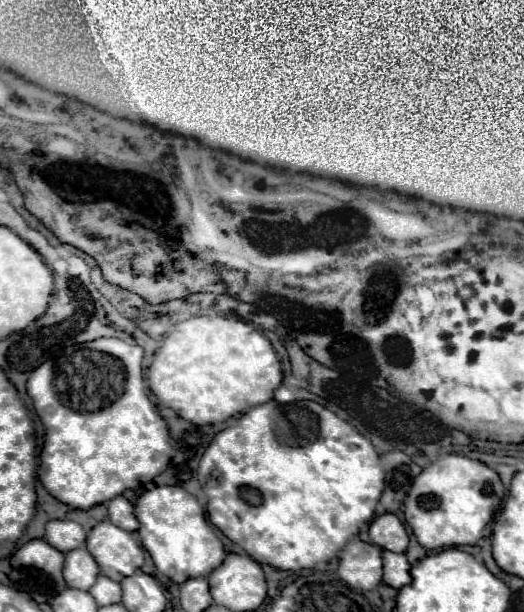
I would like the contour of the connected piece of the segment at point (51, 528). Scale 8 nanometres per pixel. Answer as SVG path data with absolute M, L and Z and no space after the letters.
M50 520L46 524L44 540L58 548L60 552L70 552L74 548L82 548L86 542L86 532L78 522L70 520Z

